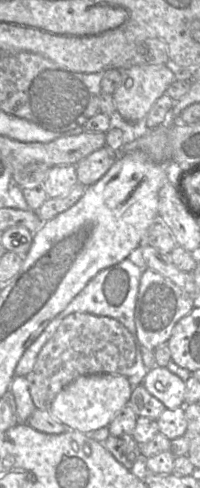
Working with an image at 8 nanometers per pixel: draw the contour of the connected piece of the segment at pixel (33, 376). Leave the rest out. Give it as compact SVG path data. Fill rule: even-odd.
M73 313L65 317L53 336L40 350L32 370L25 376L33 403L39 410L48 410L56 395L80 376L119 374L130 376L135 363L135 343L127 328L118 320L89 313Z

